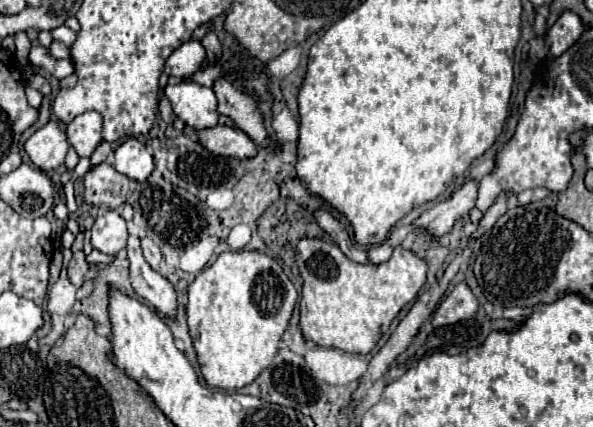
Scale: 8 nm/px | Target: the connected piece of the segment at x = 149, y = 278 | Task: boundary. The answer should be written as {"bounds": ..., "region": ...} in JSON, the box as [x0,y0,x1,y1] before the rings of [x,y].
{"bounds":[128,236,176,318],"region":[[[136,236],[128,238],[128,260],[130,260],[130,282],[140,298],[144,298],[158,314],[164,318],[176,318],[176,290],[174,286],[154,272],[142,258],[140,240]]]}

